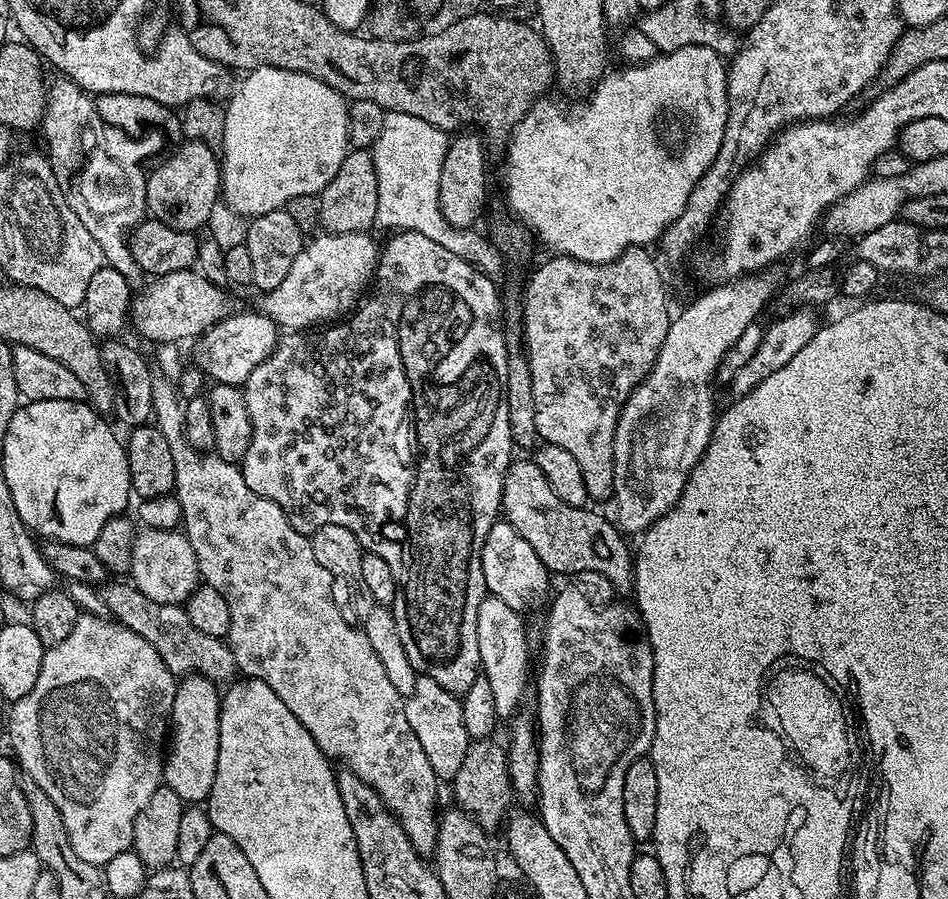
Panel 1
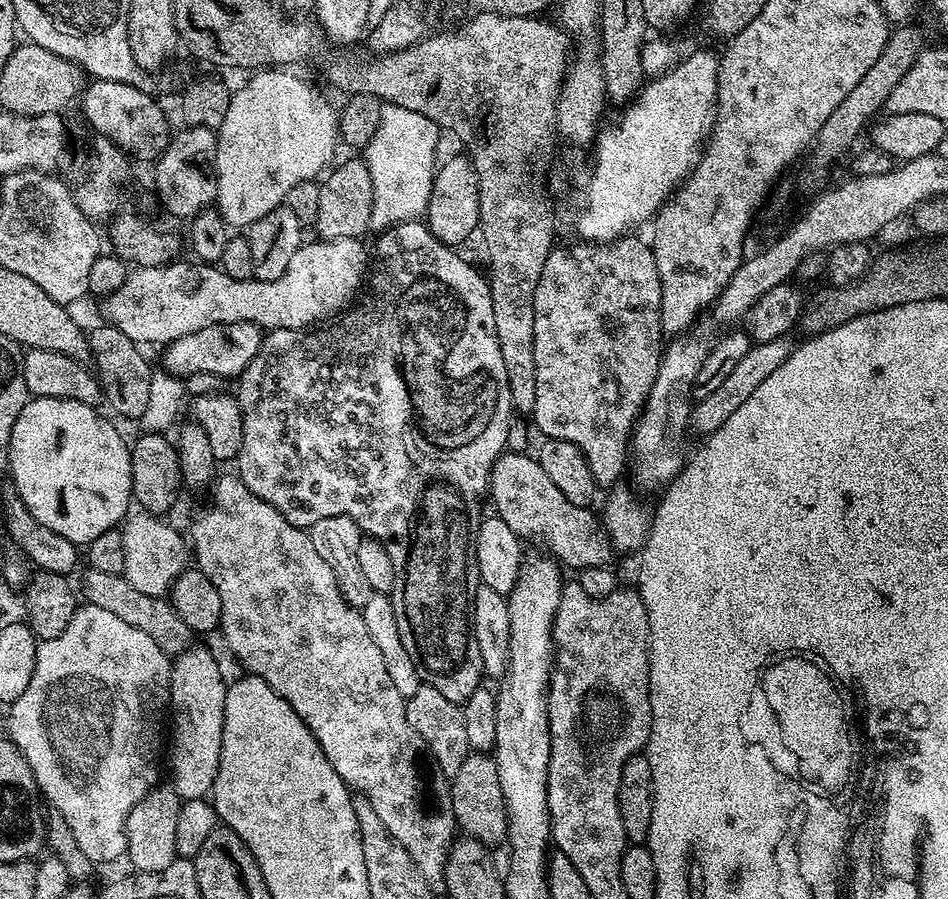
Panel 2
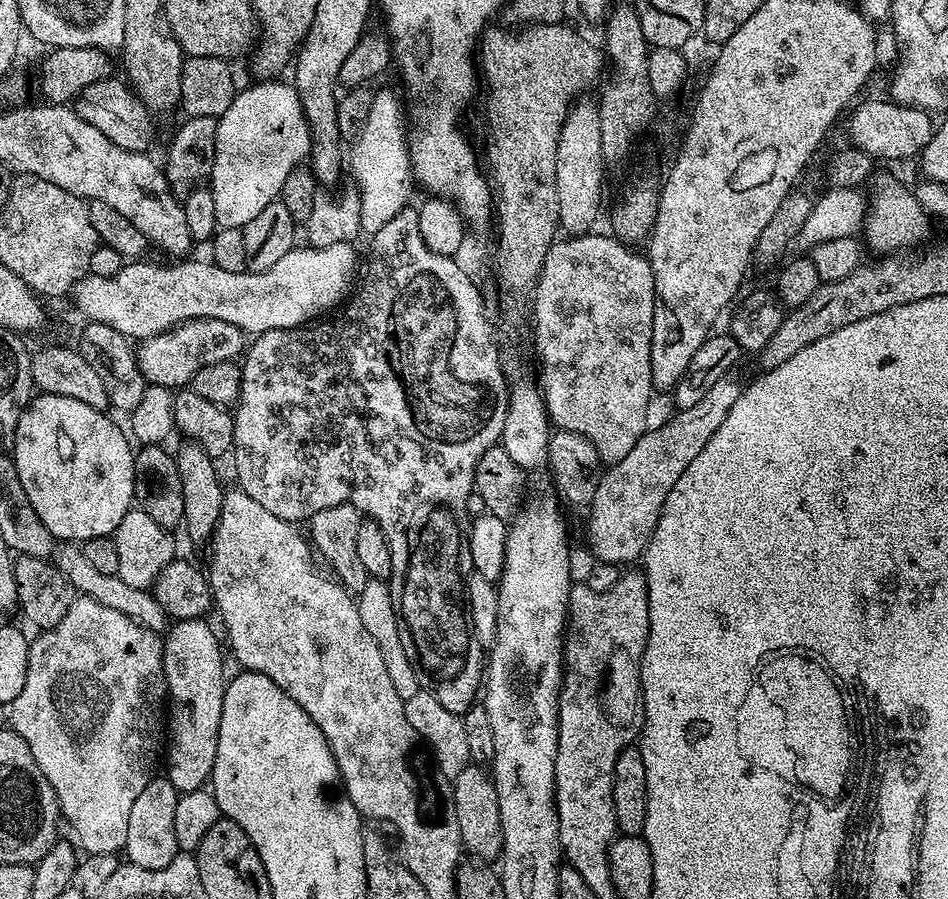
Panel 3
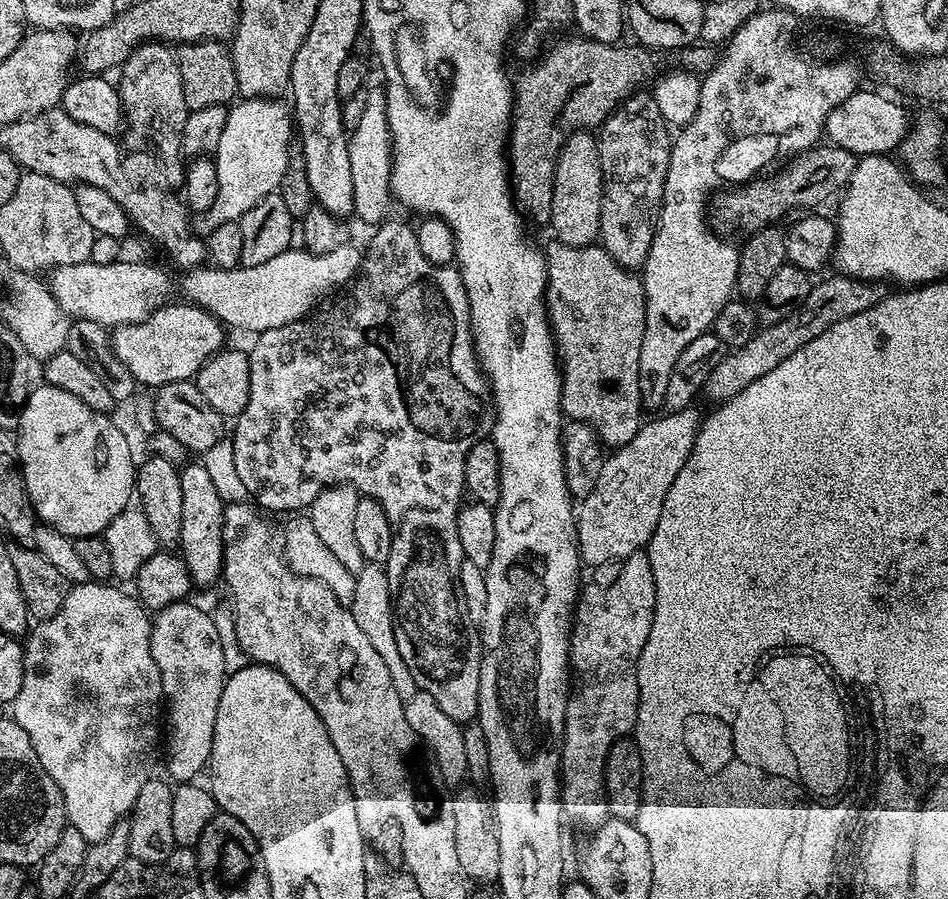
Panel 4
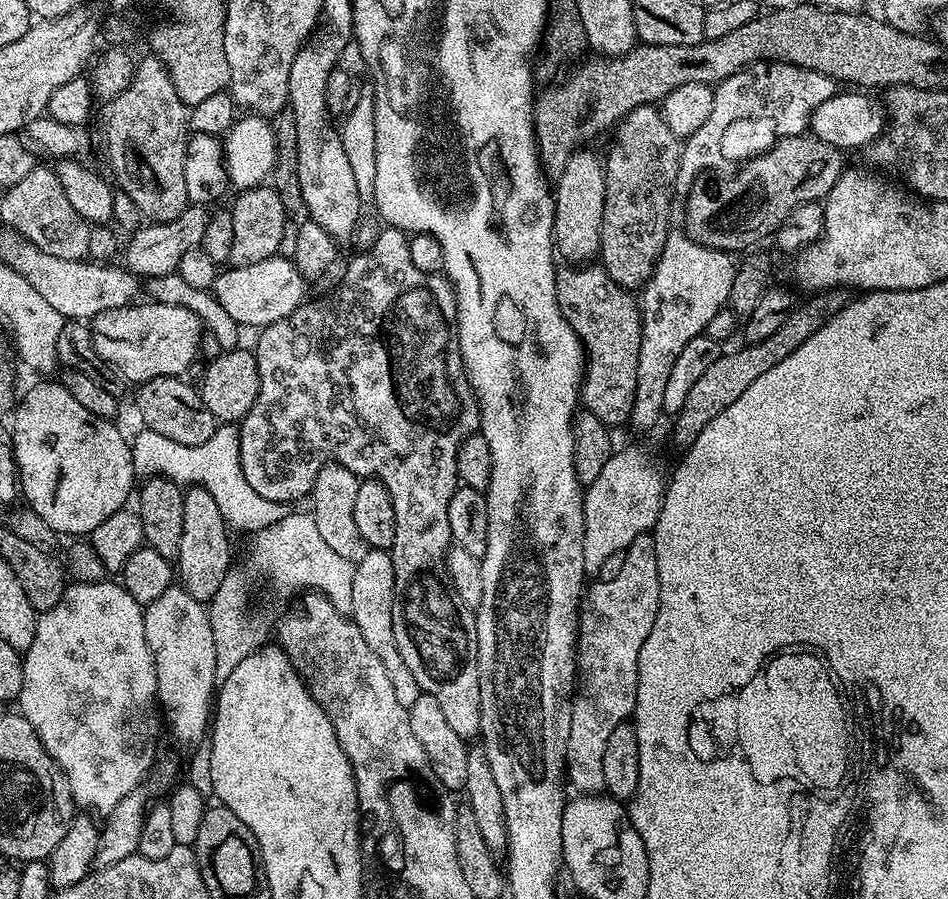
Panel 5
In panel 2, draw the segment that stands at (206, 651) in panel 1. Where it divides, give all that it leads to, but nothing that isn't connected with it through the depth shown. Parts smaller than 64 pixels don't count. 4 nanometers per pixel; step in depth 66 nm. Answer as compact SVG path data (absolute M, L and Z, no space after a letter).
M85 567L83 571L83 599L87 603L99 606L101 610L107 610L108 613L122 618L122 622L126 622L129 626L134 626L136 629L150 634L150 638L154 638L154 642L158 642L158 646L162 646L162 650L169 658L179 656L185 648L193 643L193 632L188 629L186 622L182 622L182 618L178 618L178 614L165 597L141 594L140 591L134 590L134 586L130 586L130 582L126 582L123 575L106 574L102 570L94 570L89 567Z

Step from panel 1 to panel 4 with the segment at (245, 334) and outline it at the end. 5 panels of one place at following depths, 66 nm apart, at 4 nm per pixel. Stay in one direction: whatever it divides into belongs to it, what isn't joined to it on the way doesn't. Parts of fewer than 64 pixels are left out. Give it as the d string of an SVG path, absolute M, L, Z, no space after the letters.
M169 302L137 324L122 324L111 329L112 349L117 358L130 370L137 385L159 386L192 380L198 369L215 352L225 347L225 325L204 308L187 302Z

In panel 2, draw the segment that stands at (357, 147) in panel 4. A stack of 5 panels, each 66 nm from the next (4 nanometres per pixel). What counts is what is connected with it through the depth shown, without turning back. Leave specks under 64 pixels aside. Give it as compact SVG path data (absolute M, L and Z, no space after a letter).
M381 103L378 128L374 130L374 136L362 152L363 162L370 172L370 186L374 188L374 200L370 210L370 229L373 233L379 234L393 228L395 224L420 220L423 217L430 198L432 179L436 177L436 147L440 144L440 136L442 129L430 122L430 118L414 114L414 110L406 110L406 106Z

